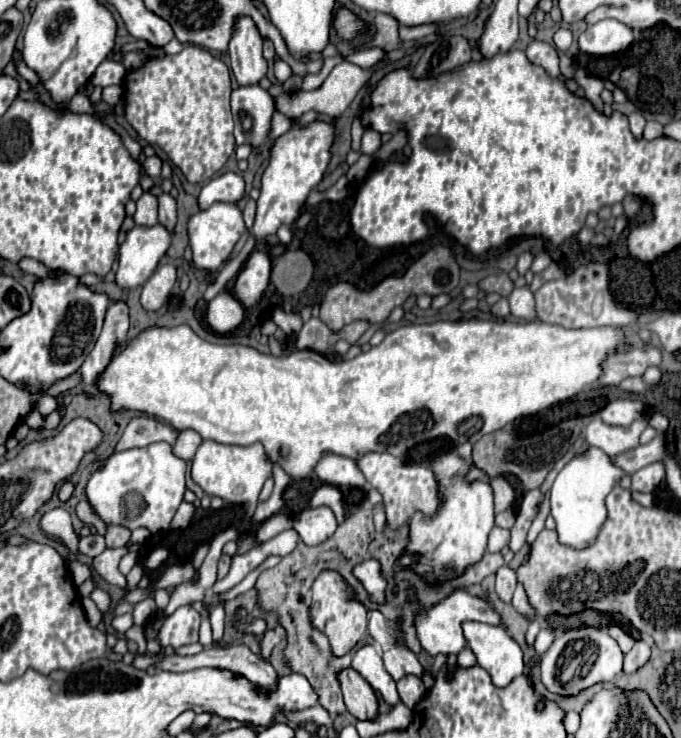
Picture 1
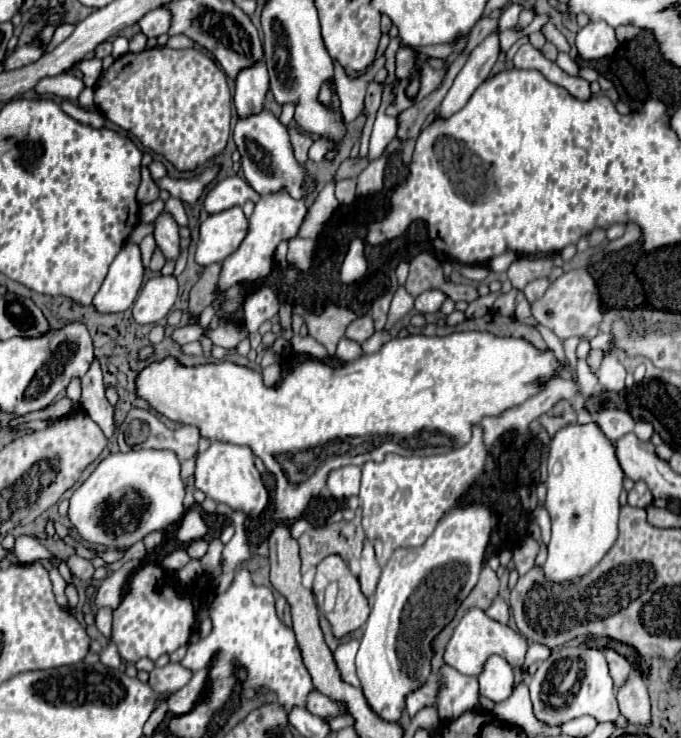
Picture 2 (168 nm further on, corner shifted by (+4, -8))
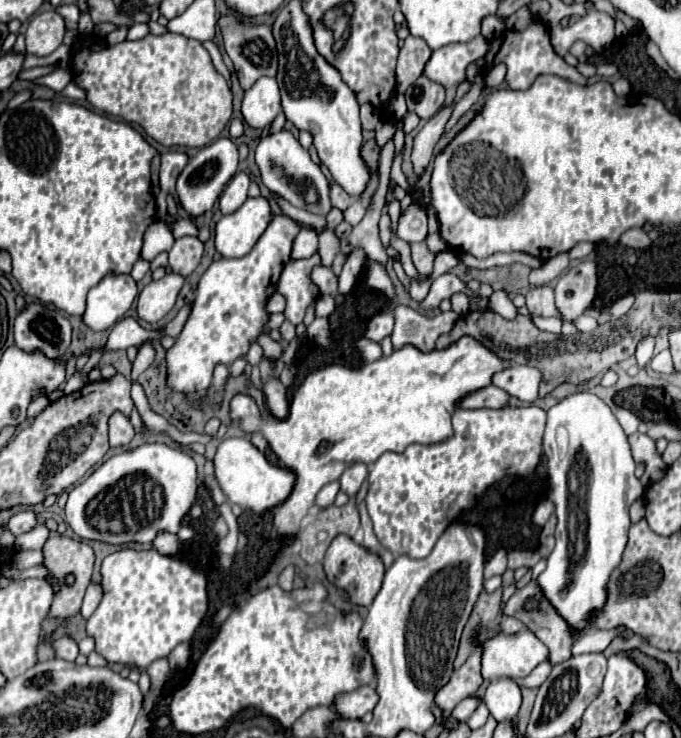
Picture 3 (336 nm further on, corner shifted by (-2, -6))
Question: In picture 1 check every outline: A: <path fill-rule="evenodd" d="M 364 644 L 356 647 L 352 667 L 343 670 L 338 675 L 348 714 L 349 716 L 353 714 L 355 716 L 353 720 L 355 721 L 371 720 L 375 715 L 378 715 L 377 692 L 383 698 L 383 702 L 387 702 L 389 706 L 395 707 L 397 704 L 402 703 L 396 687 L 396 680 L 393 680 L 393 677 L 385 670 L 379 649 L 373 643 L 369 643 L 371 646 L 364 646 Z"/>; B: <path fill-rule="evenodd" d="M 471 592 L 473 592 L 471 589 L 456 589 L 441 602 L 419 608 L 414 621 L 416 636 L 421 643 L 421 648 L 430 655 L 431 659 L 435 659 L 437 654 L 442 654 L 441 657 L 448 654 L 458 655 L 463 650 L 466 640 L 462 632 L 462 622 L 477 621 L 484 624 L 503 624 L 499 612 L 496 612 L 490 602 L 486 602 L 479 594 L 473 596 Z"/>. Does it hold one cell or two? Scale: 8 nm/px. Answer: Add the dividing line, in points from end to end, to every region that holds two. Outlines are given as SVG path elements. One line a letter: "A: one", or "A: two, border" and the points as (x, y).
A: two, border (351, 668), (364, 679), (376, 692)
B: one

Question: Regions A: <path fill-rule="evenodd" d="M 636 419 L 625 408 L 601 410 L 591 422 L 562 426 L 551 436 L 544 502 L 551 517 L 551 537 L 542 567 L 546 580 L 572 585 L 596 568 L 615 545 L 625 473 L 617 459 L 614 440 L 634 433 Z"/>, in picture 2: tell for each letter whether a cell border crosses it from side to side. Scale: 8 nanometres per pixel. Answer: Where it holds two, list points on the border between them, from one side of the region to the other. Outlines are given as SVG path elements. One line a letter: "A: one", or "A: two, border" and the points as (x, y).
A: two, border (592, 421), (602, 431), (613, 441)

